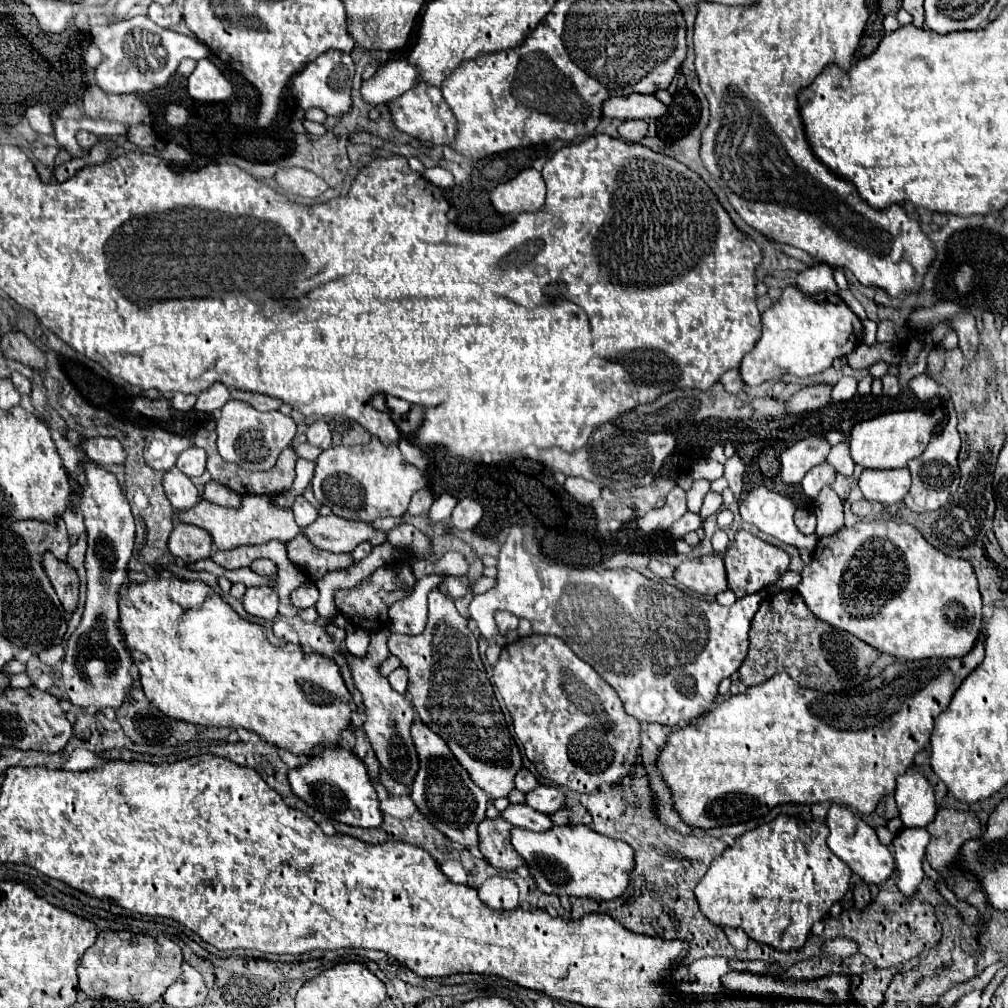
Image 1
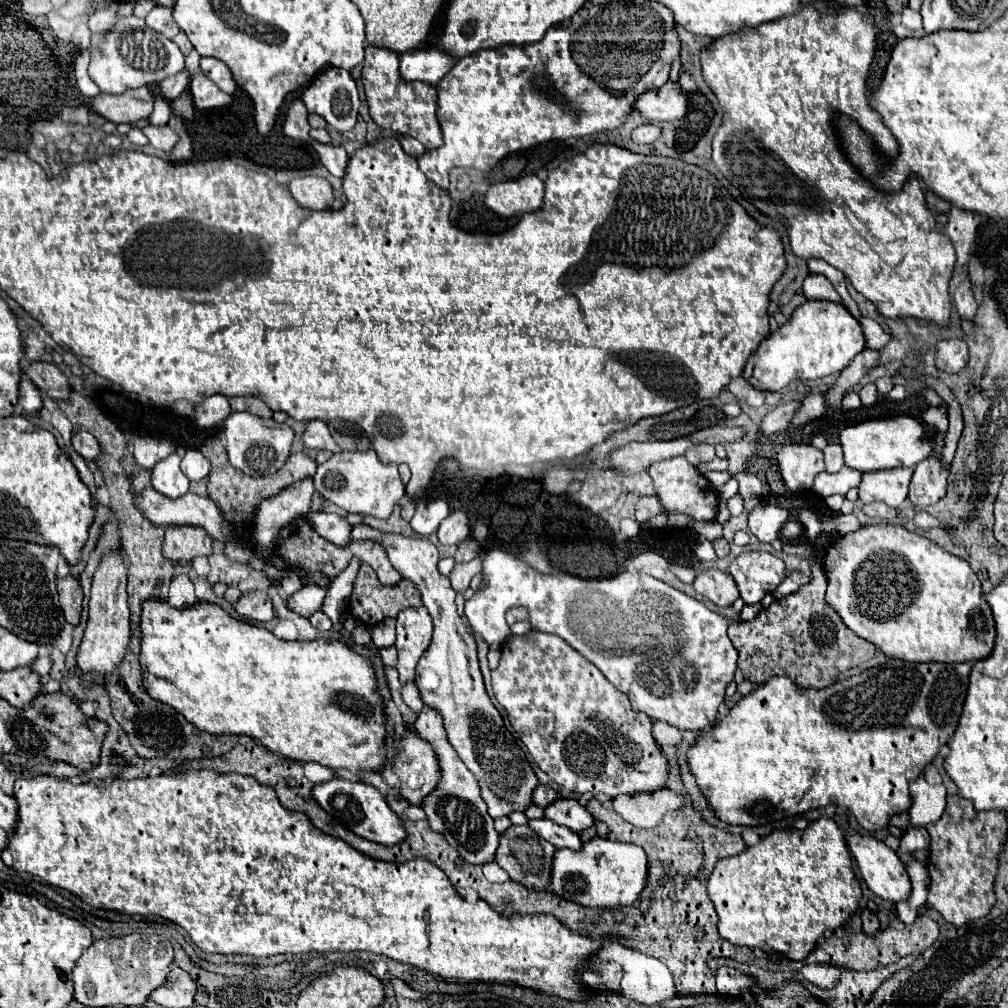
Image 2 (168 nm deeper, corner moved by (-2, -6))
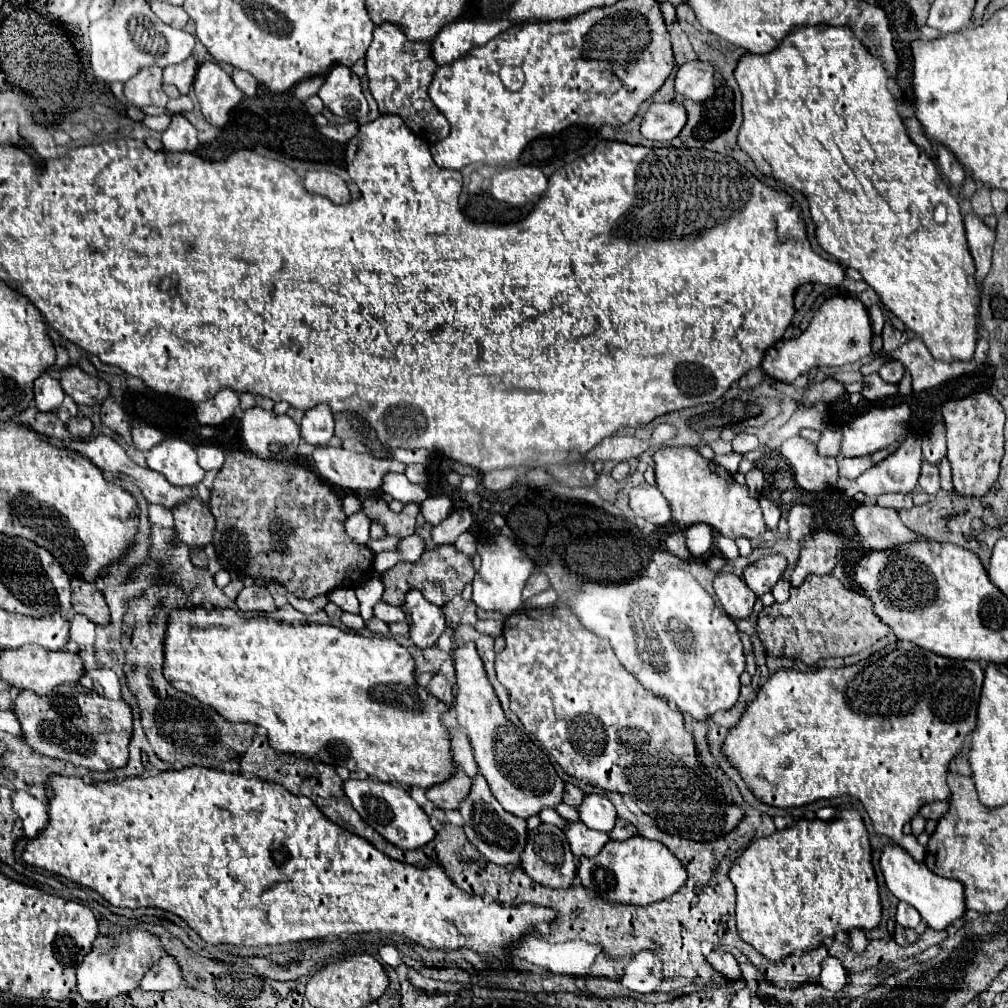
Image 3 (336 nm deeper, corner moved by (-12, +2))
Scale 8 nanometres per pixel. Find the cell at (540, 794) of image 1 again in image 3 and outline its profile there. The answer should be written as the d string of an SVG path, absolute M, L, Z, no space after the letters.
M587 794L585 800L581 802L581 808L577 808L577 812L579 812L579 818L593 830L609 832L615 826L617 812L605 796Z

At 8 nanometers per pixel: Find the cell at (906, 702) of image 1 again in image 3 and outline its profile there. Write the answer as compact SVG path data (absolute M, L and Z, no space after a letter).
M905 640L885 646L867 660L837 670L779 670L747 704L737 726L729 730L721 752L763 804L789 810L815 800L849 794L861 800L875 832L889 836L915 860L923 860L925 848L917 846L915 836L903 834L903 824L923 804L949 798L945 782L947 764L961 750L965 736L975 728L981 684L981 662L949 660Z

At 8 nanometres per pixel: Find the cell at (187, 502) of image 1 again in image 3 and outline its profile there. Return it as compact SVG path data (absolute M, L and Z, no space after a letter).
M167 438L147 452L147 466L163 474L175 486L195 486L205 470L197 464L195 450L177 438Z

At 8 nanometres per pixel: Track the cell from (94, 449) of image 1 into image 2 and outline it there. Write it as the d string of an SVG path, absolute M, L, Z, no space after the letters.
M79 430L71 436L71 444L87 462L93 462L101 452L99 442L95 440L95 436L89 434L89 432L83 432L83 430Z

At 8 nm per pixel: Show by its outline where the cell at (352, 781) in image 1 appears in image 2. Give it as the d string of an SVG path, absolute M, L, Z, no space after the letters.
M335 778L331 782L317 784L313 788L313 796L321 804L321 808L329 812L329 816L339 820L339 824L347 826L351 832L355 832L365 840L371 840L383 846L395 846L407 838L401 818L389 808L389 804L385 802L385 796L375 786L369 786L365 782L349 782L343 778Z

